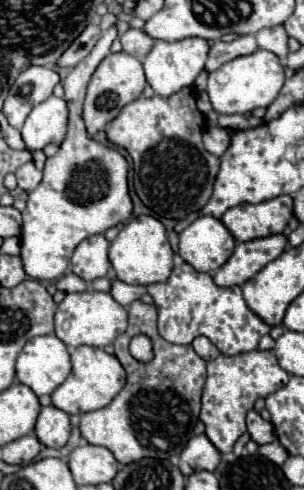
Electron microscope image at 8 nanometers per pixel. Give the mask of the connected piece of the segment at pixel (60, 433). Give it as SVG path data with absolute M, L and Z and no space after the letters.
M46 406L40 410L34 432L44 446L62 448L70 438L70 416L54 406Z

